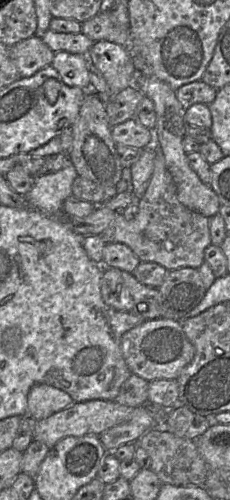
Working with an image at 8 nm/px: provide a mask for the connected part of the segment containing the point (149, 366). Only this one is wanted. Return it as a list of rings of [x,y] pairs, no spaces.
[[[153,319],[128,330],[122,335],[121,349],[131,371],[148,382],[157,379],[177,379],[195,355],[195,348],[187,339],[181,320]]]

